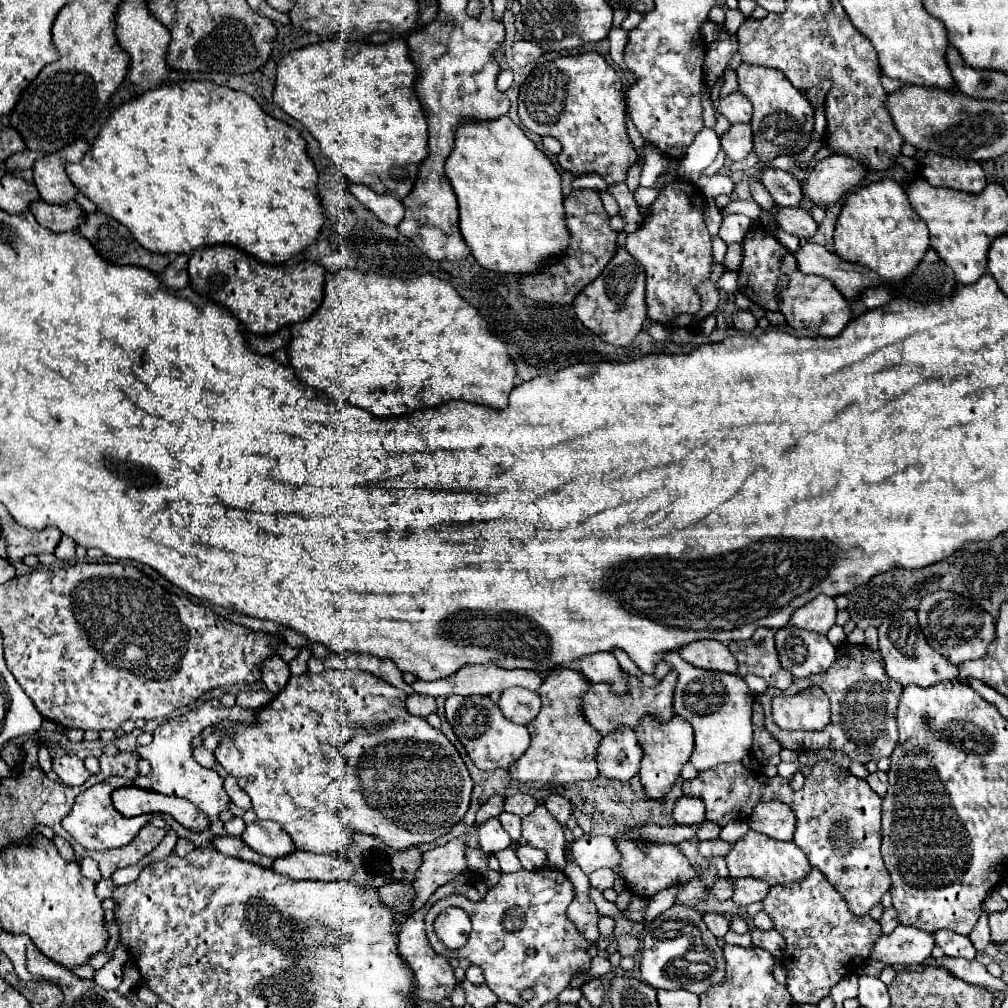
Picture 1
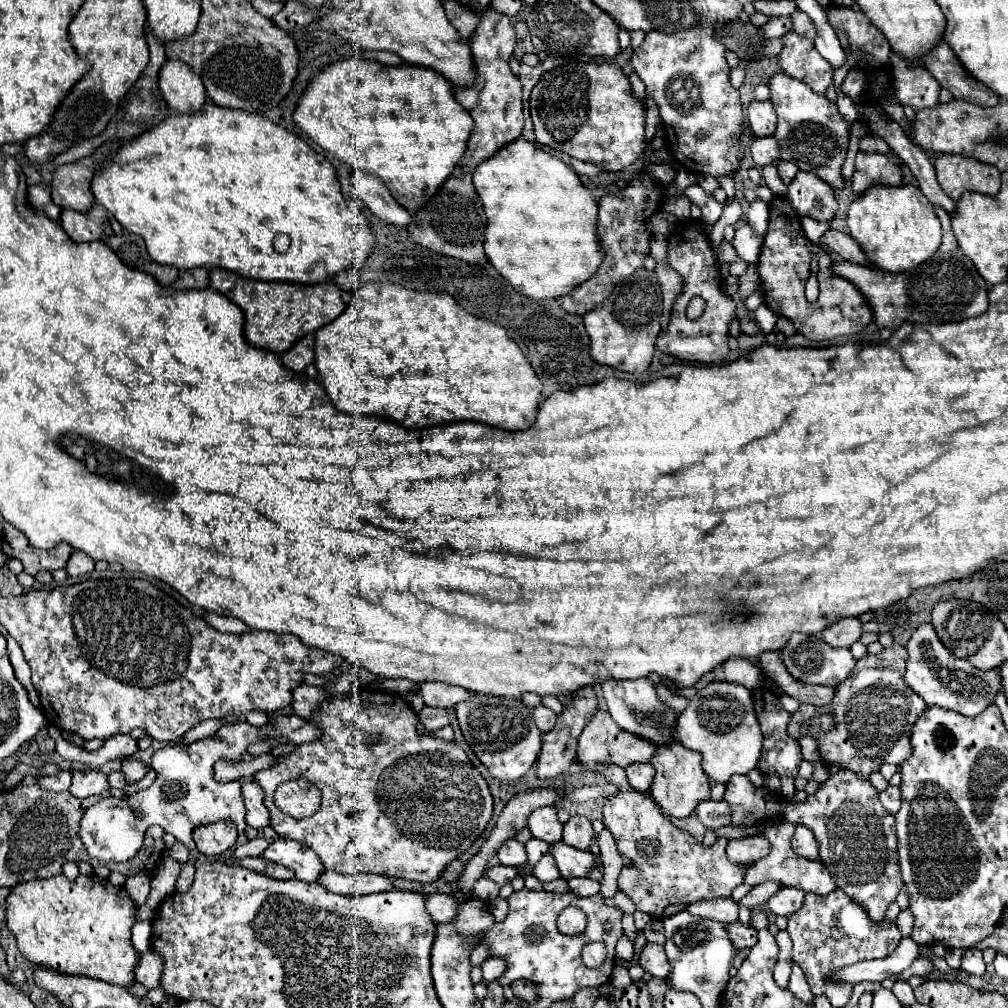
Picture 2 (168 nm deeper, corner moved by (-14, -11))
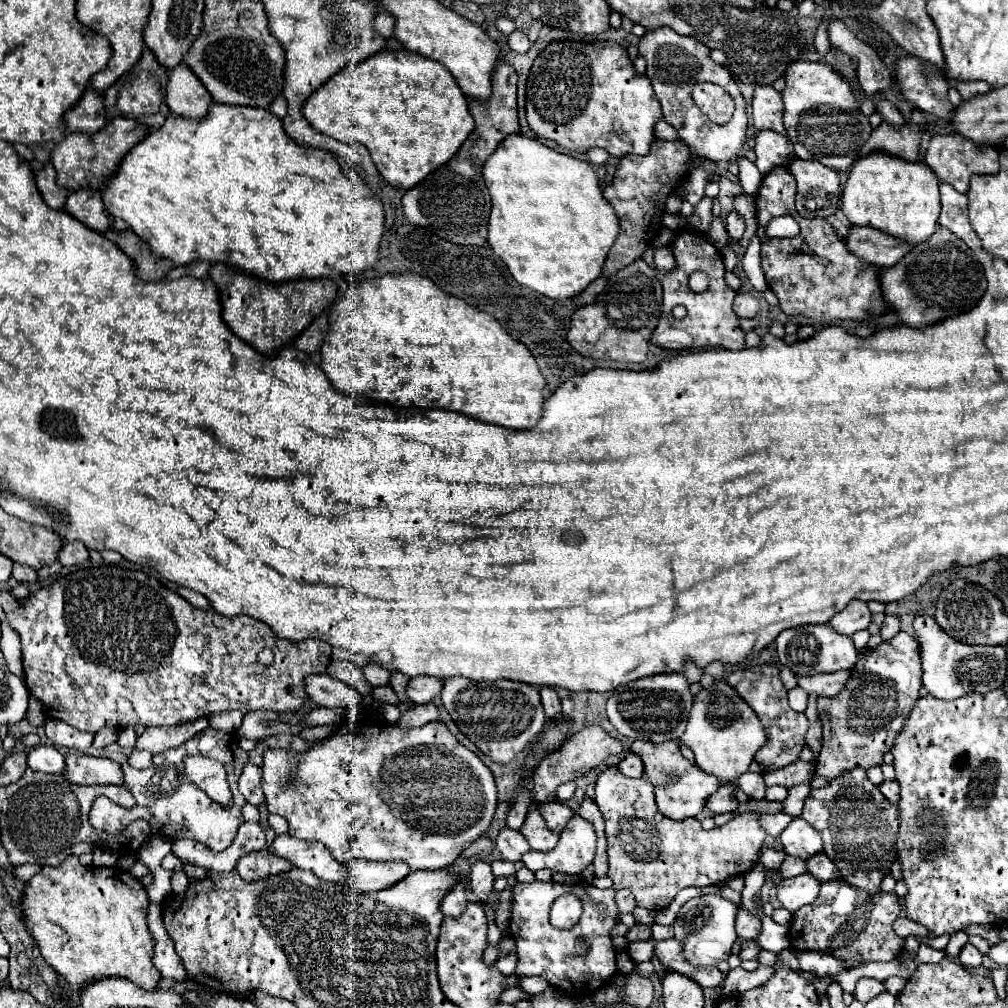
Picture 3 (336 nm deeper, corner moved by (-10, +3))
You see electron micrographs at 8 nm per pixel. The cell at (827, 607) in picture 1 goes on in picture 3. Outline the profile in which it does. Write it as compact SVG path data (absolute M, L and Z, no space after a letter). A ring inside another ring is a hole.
M857 599L847 603L847 607L829 621L829 625L835 631L839 631L841 635L853 635L861 629L867 629L869 623L871 623L871 611L869 611L867 603L857 601Z

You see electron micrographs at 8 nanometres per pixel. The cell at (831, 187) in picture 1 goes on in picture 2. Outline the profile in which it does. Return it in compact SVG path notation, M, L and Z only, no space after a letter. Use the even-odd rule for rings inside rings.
M857 153L855 173L849 187L855 195L861 195L871 185L901 185L901 169L881 153Z

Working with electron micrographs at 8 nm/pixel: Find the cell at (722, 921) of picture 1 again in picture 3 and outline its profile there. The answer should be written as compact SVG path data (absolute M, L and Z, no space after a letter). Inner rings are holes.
M745 909L739 911L737 915L737 923L735 923L735 929L737 929L737 935L747 941L747 939L757 939L757 935L761 933L761 919L747 913Z

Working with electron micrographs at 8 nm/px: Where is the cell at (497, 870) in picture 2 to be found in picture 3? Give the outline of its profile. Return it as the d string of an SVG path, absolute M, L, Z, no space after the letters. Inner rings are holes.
M493 861L491 867L493 867L493 875L495 877L511 877L511 875L517 875L517 871L523 867L523 861L517 861L517 863Z

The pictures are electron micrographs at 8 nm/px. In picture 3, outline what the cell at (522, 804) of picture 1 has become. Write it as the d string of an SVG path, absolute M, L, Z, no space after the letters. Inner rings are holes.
M543 803L543 807L539 807L541 815L547 821L547 827L555 833L561 833L567 825L567 821L575 815L575 811L563 803Z

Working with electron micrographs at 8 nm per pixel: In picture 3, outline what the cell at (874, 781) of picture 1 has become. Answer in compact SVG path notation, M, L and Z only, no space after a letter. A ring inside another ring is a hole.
M883 781L883 783L879 785L879 789L881 789L881 793L883 793L893 805L899 801L899 783L897 783L897 781Z

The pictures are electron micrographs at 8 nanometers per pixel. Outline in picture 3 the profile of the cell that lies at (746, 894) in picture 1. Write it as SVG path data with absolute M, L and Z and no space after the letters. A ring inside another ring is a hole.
M805 873L793 879L783 879L777 885L777 897L787 911L795 913L803 905L809 905L811 901L815 901L815 897L819 895L819 887L821 887L821 881L811 877L811 873Z

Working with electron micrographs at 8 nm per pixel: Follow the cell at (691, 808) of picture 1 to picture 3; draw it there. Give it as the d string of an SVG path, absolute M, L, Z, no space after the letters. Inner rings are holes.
M735 783L721 785L709 799L707 799L707 809L713 813L727 813L735 811L739 807L739 801L735 797Z

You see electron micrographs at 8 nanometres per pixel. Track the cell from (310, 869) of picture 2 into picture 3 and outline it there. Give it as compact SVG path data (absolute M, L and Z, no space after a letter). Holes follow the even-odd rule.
M277 835L277 839L273 841L273 853L283 859L289 859L299 869L311 871L323 881L329 881L329 883L349 881L347 867L335 861L331 851L323 843L295 839L291 835Z

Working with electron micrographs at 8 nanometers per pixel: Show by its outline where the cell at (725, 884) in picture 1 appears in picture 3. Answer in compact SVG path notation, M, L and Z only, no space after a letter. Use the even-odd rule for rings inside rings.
M787 857L779 869L779 877L781 879L787 879L787 877L797 877L797 875L803 875L807 873L807 863L803 859L797 859L797 857Z

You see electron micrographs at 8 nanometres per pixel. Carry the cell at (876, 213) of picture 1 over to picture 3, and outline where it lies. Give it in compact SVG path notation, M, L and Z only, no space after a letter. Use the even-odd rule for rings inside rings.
M871 153L855 161L843 185L843 213L853 225L867 225L889 235L895 235L909 245L927 241L935 229L941 213L939 179L923 161L903 161L887 153Z

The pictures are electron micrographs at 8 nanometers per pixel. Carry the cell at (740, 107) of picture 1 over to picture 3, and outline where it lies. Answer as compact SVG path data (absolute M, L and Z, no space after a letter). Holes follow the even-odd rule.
M763 85L755 89L753 97L753 127L755 131L771 129L777 133L785 133L783 127L783 99L781 93L771 85Z

